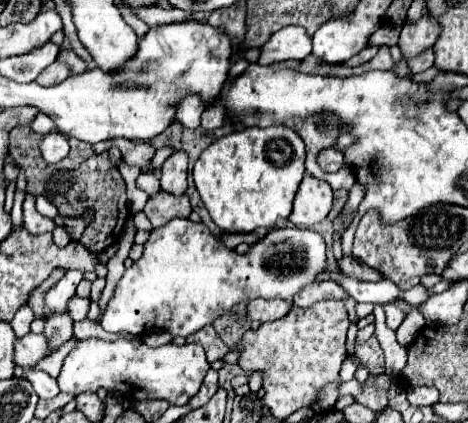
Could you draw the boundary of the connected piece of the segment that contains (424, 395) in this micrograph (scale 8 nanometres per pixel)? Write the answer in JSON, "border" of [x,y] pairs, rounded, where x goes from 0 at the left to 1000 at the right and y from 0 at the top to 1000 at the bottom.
{"border":[[[915,913],[876,917],[868,931],[872,931],[872,950],[880,960],[927,960],[927,955],[936,955],[936,922],[915,917]]]}

